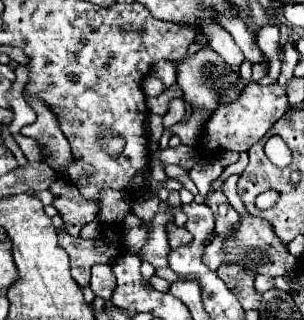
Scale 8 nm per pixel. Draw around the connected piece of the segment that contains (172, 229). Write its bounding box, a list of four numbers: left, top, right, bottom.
[167,221,192,249]

